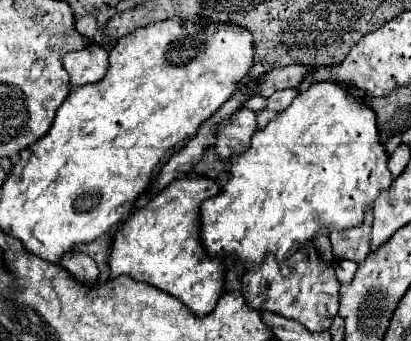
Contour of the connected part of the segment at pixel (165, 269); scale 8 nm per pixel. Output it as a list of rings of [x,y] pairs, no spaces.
[[[184,176],[168,184],[168,188],[156,194],[144,208],[136,210],[112,240],[112,254],[108,260],[110,280],[126,274],[170,296],[178,296],[198,316],[210,314],[222,294],[224,266],[220,260],[208,258],[200,246],[198,210],[200,204],[216,196],[218,190],[220,186],[210,178]]]

